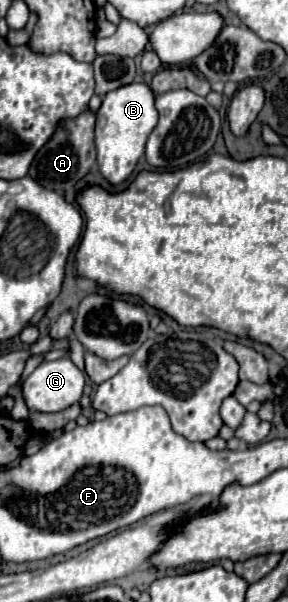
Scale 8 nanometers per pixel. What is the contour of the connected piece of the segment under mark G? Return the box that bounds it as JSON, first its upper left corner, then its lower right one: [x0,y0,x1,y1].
[24,357,84,413]

